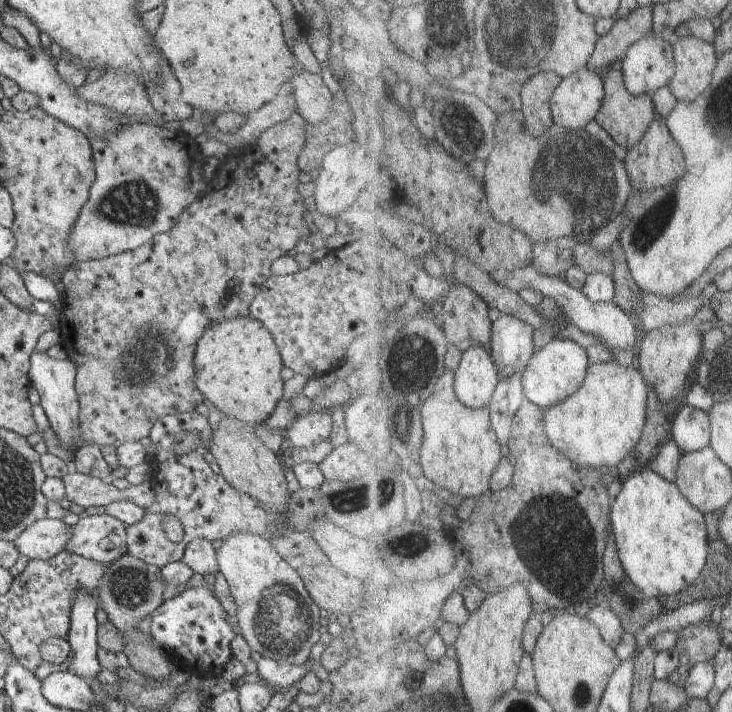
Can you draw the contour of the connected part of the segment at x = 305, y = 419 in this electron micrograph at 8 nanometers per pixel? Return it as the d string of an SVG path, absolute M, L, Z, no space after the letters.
M314 409L302 413L286 430L286 438L293 447L312 448L328 441L333 429L333 418L326 409Z

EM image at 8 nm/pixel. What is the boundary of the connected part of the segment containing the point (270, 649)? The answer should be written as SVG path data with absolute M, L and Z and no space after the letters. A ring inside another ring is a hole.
M236 532L217 550L220 572L229 582L237 608L238 628L258 656L301 665L309 650L318 644L318 608L310 600L296 569L276 551L272 540L254 533Z

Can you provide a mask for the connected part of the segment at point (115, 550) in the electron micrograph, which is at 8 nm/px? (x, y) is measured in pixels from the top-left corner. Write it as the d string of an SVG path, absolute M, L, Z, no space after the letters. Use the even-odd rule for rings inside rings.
M107 515L81 517L71 528L64 551L78 554L99 564L110 565L127 555L125 525Z

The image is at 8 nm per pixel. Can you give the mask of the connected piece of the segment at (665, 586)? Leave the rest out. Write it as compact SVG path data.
M651 468L624 484L613 504L613 534L620 545L620 556L630 578L649 596L675 595L701 579L710 558L711 534L707 515L694 506L682 488Z

